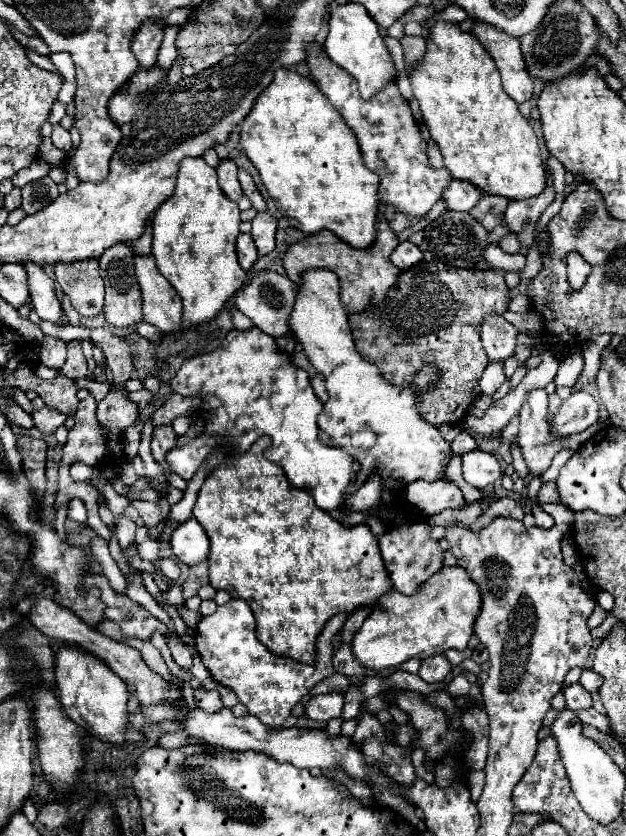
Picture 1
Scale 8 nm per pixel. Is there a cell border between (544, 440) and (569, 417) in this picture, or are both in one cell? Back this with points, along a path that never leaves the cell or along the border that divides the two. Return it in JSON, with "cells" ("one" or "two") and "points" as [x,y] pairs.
{"cells":"two","points":[[551,425],[551,432],[555,436],[569,437],[570,435],[580,433],[585,429],[589,428],[590,426],[599,422]]}

